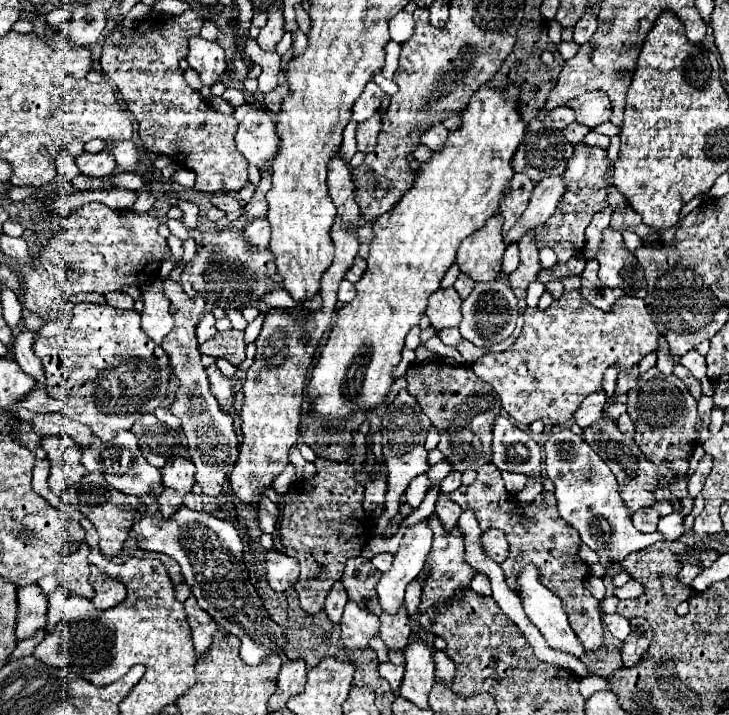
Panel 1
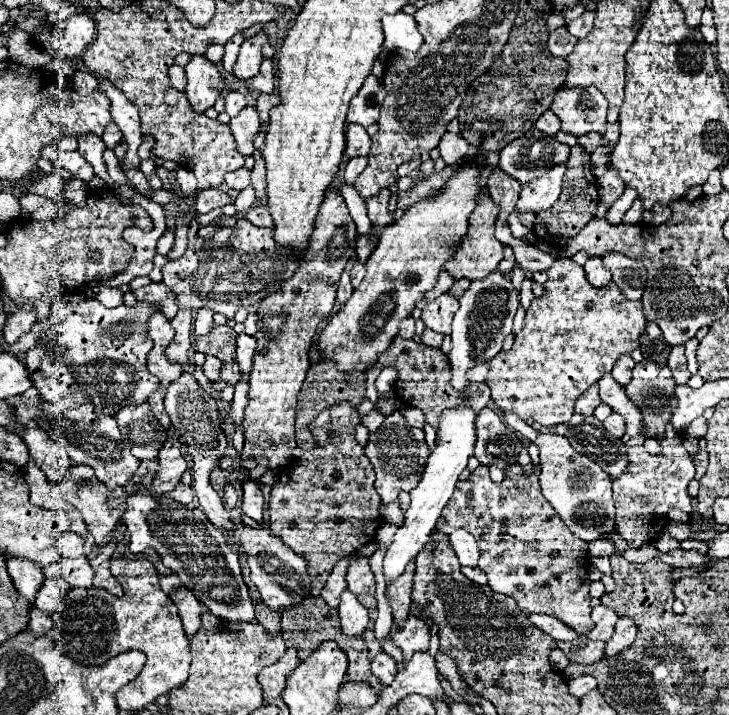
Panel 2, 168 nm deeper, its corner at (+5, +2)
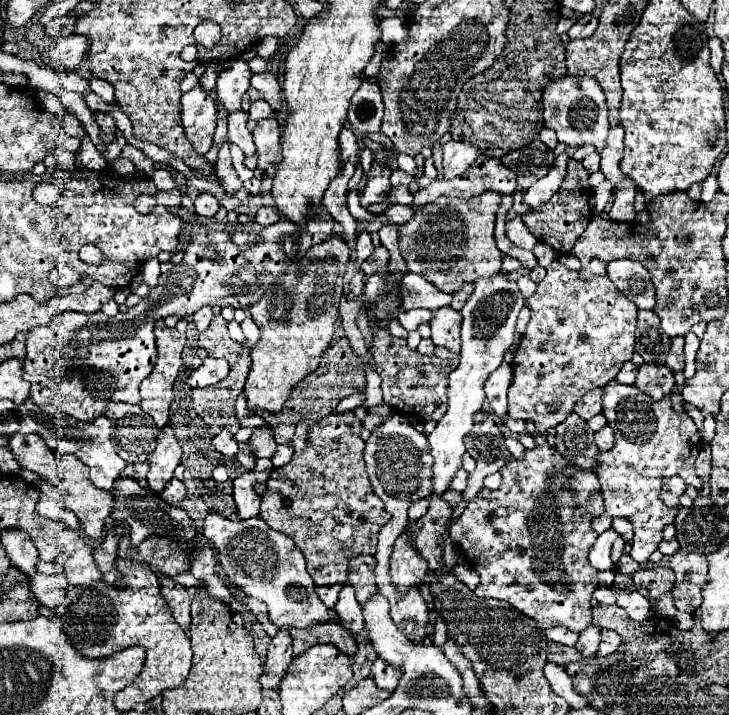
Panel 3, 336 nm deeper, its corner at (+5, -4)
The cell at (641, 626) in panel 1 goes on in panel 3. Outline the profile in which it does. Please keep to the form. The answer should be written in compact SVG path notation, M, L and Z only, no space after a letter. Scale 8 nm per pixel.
M603 630L603 638L601 638L601 644L599 644L597 656L613 654L613 652L619 650L619 646L621 646L621 636L613 630Z

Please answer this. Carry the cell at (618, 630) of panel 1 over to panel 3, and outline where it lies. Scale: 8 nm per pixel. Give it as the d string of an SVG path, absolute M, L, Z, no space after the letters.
M593 624L593 626L589 626L587 630L583 630L583 634L579 634L579 640L577 640L575 648L577 648L583 656L595 656L599 642L601 642L601 628Z

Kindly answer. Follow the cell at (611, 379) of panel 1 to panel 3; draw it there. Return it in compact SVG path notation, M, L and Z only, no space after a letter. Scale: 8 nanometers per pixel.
M615 380L603 390L603 414L609 426L615 428L615 446L599 454L599 466L595 468L595 474L601 482L605 512L591 522L591 528L601 534L611 526L613 518L629 520L633 524L631 558L639 564L645 564L663 540L663 528L673 524L679 512L677 508L665 506L659 496L663 478L683 476L689 486L699 488L693 464L701 450L701 436L689 416L675 416L669 396L655 402L635 386L623 386Z

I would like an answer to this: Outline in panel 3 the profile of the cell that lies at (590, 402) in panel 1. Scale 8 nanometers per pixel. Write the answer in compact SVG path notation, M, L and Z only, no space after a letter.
M595 388L591 392L587 392L575 406L575 414L579 414L583 420L589 420L593 418L595 414L601 412L601 396L603 396L603 390L601 388Z

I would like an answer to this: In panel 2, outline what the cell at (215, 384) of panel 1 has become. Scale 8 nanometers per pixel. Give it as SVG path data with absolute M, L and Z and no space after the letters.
M207 356L205 358L205 362L203 362L203 374L211 380L211 382L215 382L217 378L219 378L219 372L221 372L221 368L223 368L223 362L217 358L217 356Z

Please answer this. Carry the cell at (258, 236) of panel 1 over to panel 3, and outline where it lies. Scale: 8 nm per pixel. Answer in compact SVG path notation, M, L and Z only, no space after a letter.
M261 206L259 212L255 214L255 222L261 226L271 226L271 224L279 222L279 212L271 206Z

